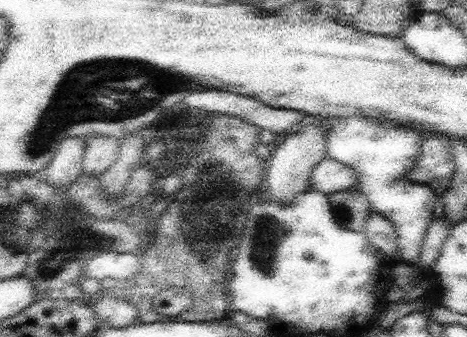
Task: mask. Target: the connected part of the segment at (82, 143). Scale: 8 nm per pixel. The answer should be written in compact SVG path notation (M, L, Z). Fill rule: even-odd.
M73 136L66 137L54 153L49 164L51 183L65 191L83 173L83 158L85 155L86 139Z

